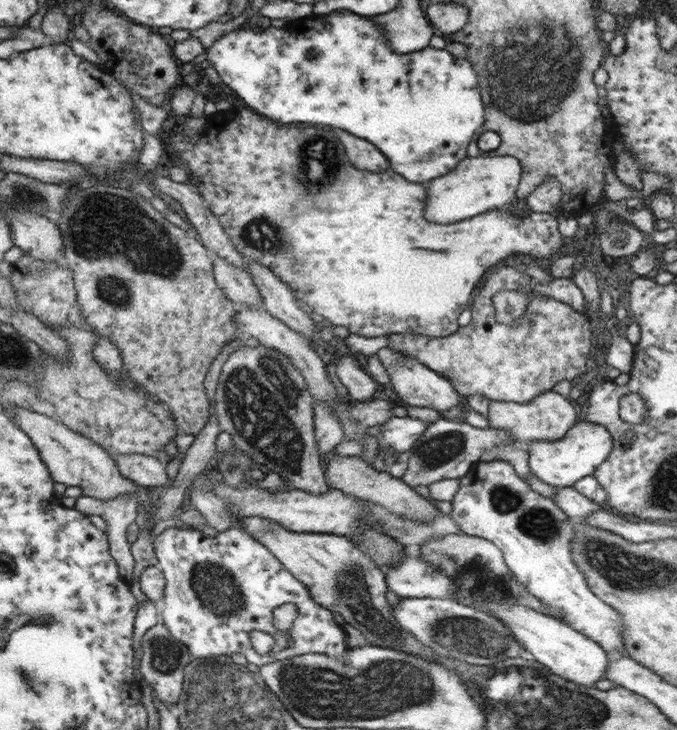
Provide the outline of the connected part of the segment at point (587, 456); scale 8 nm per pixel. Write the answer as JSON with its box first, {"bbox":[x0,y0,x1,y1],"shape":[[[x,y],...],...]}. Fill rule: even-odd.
{"bbox":[528,421,613,487],"shape":[[[582,421],[569,430],[560,441],[538,441],[528,449],[528,466],[536,478],[555,487],[573,486],[581,478],[592,477],[594,471],[610,454],[613,447],[611,432],[598,423]]]}

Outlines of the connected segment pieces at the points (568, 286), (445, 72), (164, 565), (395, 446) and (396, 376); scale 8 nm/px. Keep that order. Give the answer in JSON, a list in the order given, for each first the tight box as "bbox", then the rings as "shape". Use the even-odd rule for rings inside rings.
[{"bbox":[530,278,587,316],"shape":[[[553,278],[548,283],[530,282],[533,285],[533,292],[539,292],[546,296],[558,299],[560,302],[569,303],[574,310],[580,311],[586,316],[587,300],[581,287],[572,278]]]},{"bbox":[205,11,485,183],"shape":[[[332,11],[326,15],[312,15],[293,21],[289,26],[282,28],[269,27],[262,32],[250,29],[236,29],[222,35],[211,48],[205,50],[208,65],[217,70],[222,83],[230,87],[237,95],[248,104],[254,111],[258,111],[260,116],[267,117],[274,122],[284,125],[294,124],[322,124],[322,126],[334,126],[348,132],[358,138],[371,142],[378,150],[384,153],[391,164],[392,170],[398,170],[404,178],[410,182],[423,183],[426,180],[436,180],[438,177],[450,173],[461,161],[466,158],[466,147],[470,140],[474,138],[476,130],[485,125],[484,102],[480,96],[480,88],[476,90],[476,68],[468,63],[464,58],[456,58],[446,49],[436,50],[427,47],[426,49],[409,53],[397,54],[389,46],[387,34],[382,26],[378,26],[371,17],[363,17],[350,11]],[[310,50],[318,50],[318,55],[314,59],[308,57]]]},{"bbox":[153,528,352,667],"shape":[[[169,528],[154,537],[153,545],[159,566],[167,576],[163,618],[172,634],[190,647],[194,657],[205,659],[220,655],[228,657],[231,654],[244,654],[249,664],[262,667],[272,662],[289,661],[289,658],[304,654],[322,653],[338,657],[338,660],[344,660],[343,658],[348,656],[352,647],[348,646],[344,629],[332,619],[333,611],[316,604],[310,598],[304,584],[294,578],[268,548],[256,539],[250,538],[242,529],[230,528],[218,532],[216,537],[210,537],[193,528]],[[282,604],[294,604],[297,609],[292,632],[288,634],[276,630],[272,624],[272,612]],[[255,631],[271,634],[275,638],[274,648],[268,654],[254,652],[250,637]]]},{"bbox":[373,415,429,471],"shape":[[[406,415],[405,417],[393,417],[384,424],[380,424],[382,433],[377,438],[377,455],[373,462],[373,468],[377,471],[384,471],[384,448],[388,450],[390,446],[393,458],[401,452],[410,451],[413,444],[422,436],[429,423],[415,419]],[[380,448],[380,455],[379,455]]]},{"bbox":[376,346,460,411],"shape":[[[388,346],[378,347],[376,353],[382,366],[388,372],[390,385],[395,390],[396,396],[399,396],[407,406],[432,407],[439,411],[460,406],[460,394],[456,392],[452,383],[424,366],[419,360],[416,360],[416,357],[403,357]]]}]

